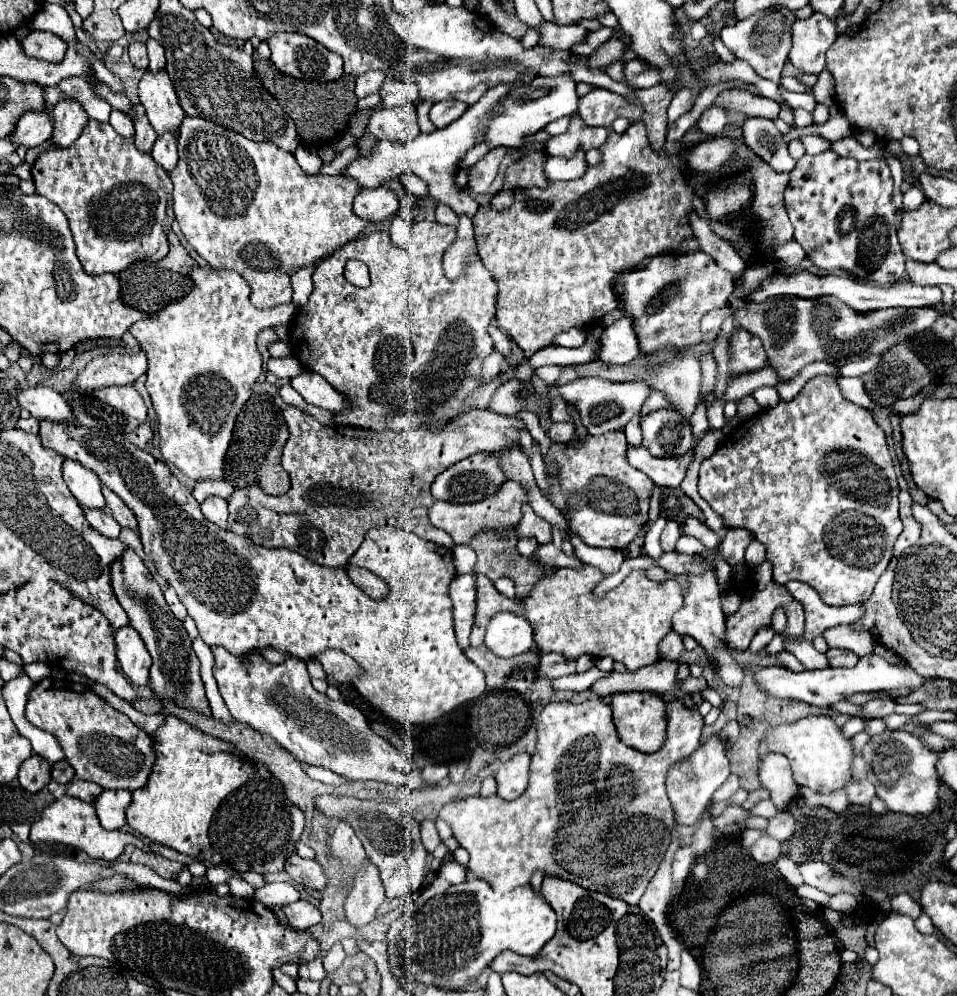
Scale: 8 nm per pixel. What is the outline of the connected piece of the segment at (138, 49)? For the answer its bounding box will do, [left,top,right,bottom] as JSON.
[128,42,148,70]

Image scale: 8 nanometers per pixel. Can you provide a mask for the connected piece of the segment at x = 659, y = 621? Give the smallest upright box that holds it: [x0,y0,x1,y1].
[470,566,684,672]

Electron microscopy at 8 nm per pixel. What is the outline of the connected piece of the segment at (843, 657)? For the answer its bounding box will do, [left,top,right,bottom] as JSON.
[828,648,860,668]

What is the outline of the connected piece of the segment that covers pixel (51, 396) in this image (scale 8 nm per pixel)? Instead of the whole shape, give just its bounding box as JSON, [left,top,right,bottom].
[16,386,76,422]

